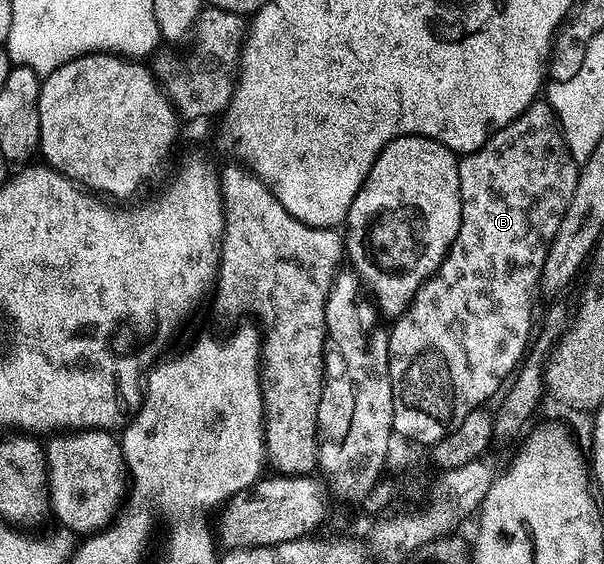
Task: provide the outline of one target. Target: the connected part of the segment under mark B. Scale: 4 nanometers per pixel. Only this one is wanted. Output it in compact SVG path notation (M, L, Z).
M545 99L534 101L531 107L527 107L527 111L523 111L523 115L519 115L519 119L507 123L507 127L503 127L498 133L491 135L487 139L487 143L483 143L481 149L475 150L474 153L464 154L458 160L457 166L459 167L459 187L461 188L459 235L455 235L455 243L451 243L449 253L443 259L443 263L436 273L429 280L424 281L421 290L419 290L421 295L421 341L433 341L433 349L437 349L437 353L441 353L441 361L445 361L445 365L449 365L449 369L453 369L453 377L437 377L437 385L445 385L445 381L449 381L449 385L453 385L453 405L449 405L449 401L445 401L445 405L441 405L441 401L437 401L437 393L421 393L421 409L425 409L425 413L429 413L429 417L441 417L441 421L445 421L445 425L452 425L452 427L453 421L457 421L457 417L466 417L471 409L482 408L488 397L495 396L494 398L496 398L522 363L522 358L530 346L531 334L535 329L533 300L536 299L537 293L539 294L543 265L549 255L549 245L555 239L561 226L561 220L565 218L565 212L571 203L571 195L577 186L579 172L578 162L574 161L573 156L569 154L569 148L561 134L561 124L557 122L557 116L554 115L548 100Z

